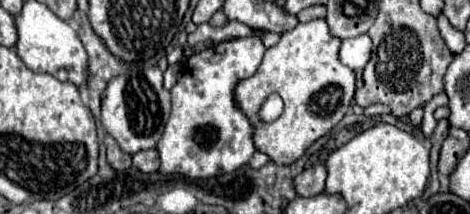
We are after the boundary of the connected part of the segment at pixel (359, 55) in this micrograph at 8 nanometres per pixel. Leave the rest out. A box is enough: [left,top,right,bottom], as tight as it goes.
[339,35,371,71]

